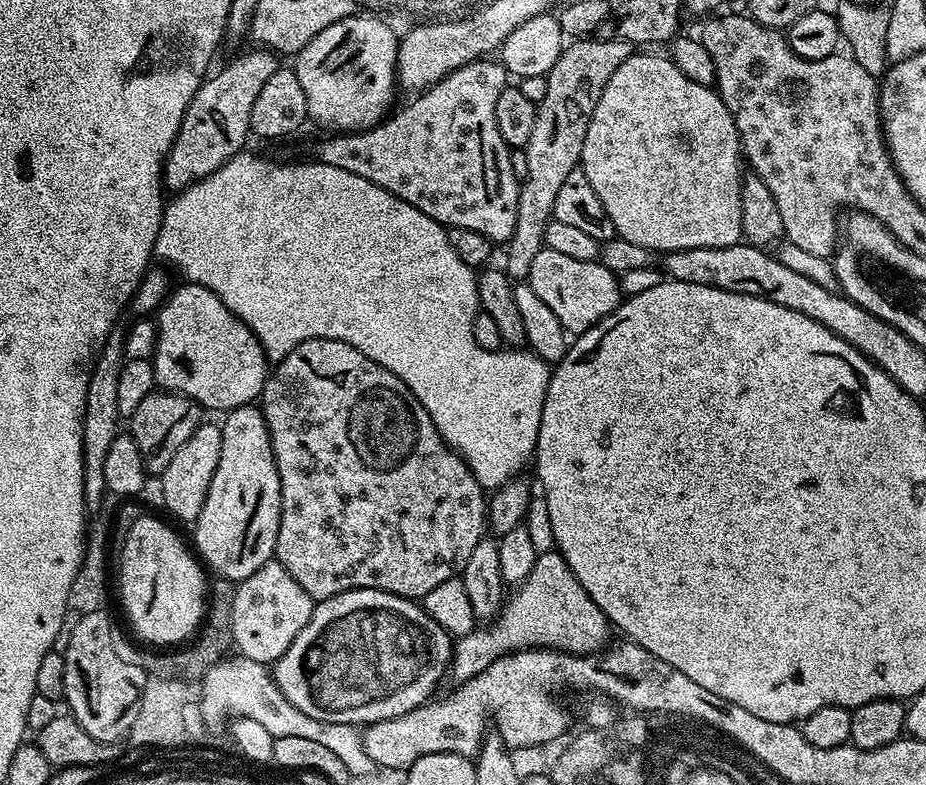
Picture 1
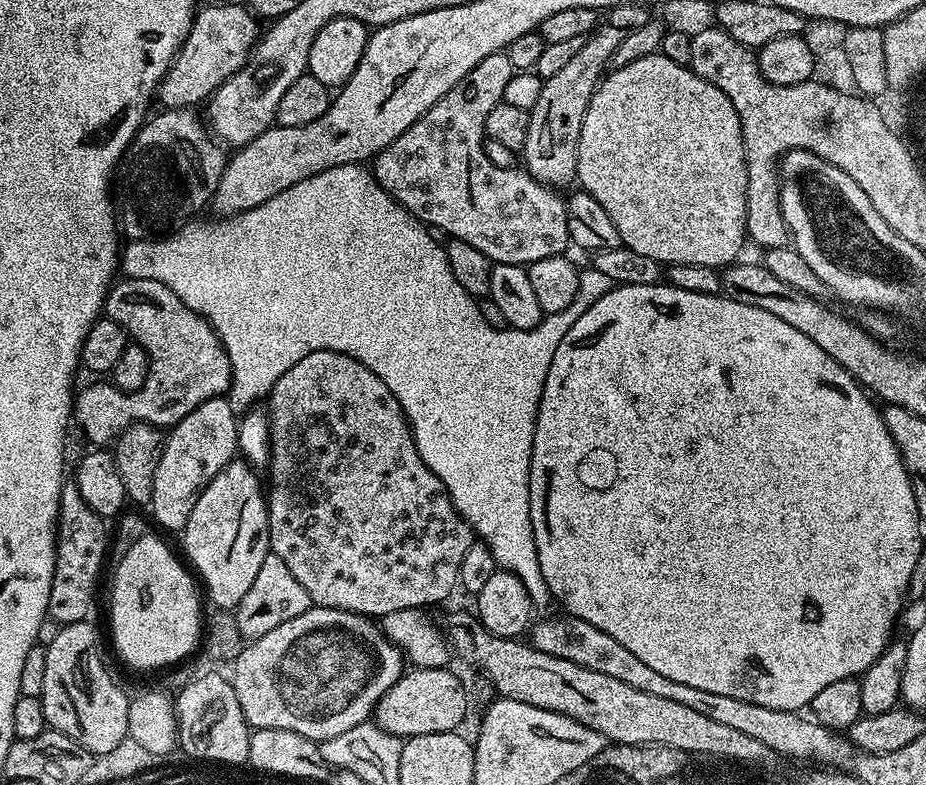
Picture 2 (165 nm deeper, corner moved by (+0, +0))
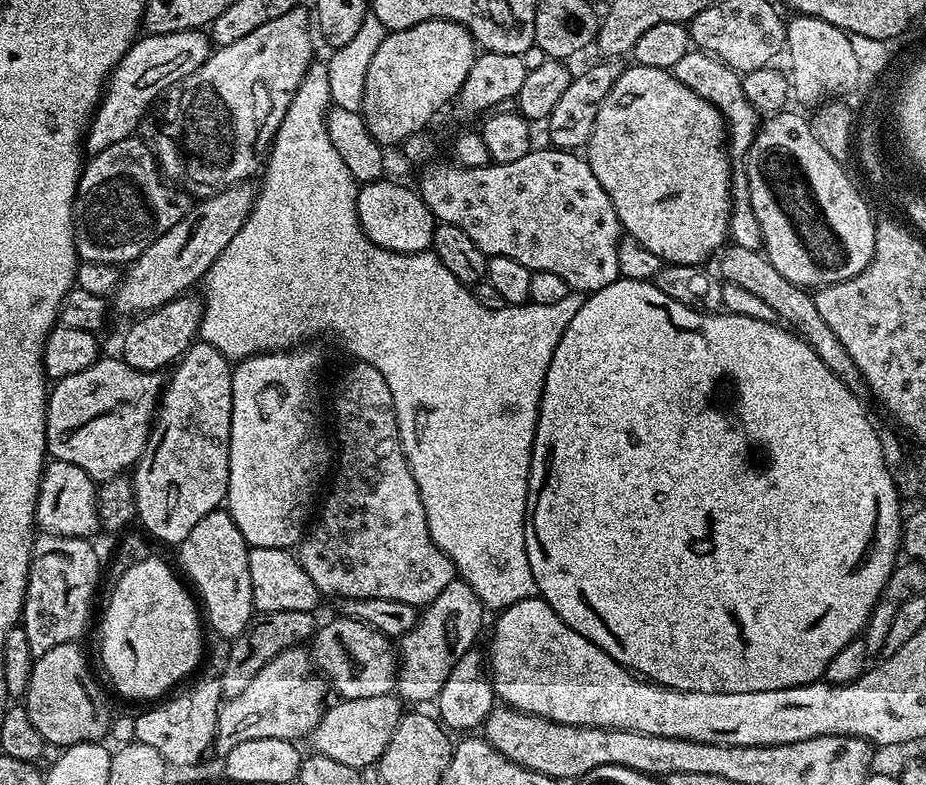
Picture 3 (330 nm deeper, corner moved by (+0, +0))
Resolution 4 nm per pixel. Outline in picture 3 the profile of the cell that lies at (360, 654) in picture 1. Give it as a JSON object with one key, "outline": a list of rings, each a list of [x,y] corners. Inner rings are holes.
{"outline":[[[300,646],[287,648],[285,652],[280,652],[258,674],[254,674],[254,679],[242,690],[242,694],[225,699],[218,718],[216,727],[216,738],[214,741],[214,752],[220,758],[228,756],[238,742],[254,742],[254,738],[282,738],[300,742],[300,739],[311,737],[313,730],[318,726],[326,711],[324,704],[324,688],[326,692],[326,681],[323,675],[314,673],[308,669],[310,656],[307,651]]]}

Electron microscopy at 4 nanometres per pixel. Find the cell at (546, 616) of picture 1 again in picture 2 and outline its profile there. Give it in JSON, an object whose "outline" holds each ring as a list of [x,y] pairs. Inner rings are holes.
{"outline":[[[451,667],[412,668],[405,671],[376,703],[375,723],[382,730],[401,738],[457,731],[468,712],[468,696],[464,693],[463,682],[452,671]]]}

